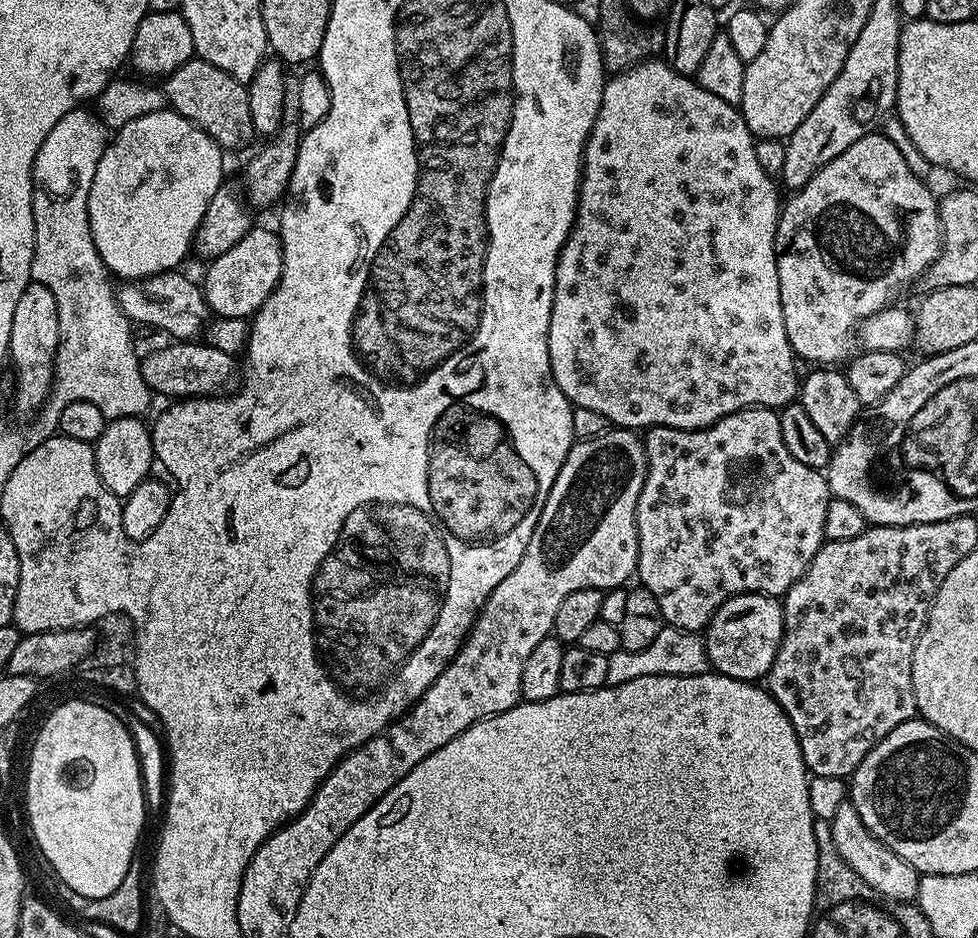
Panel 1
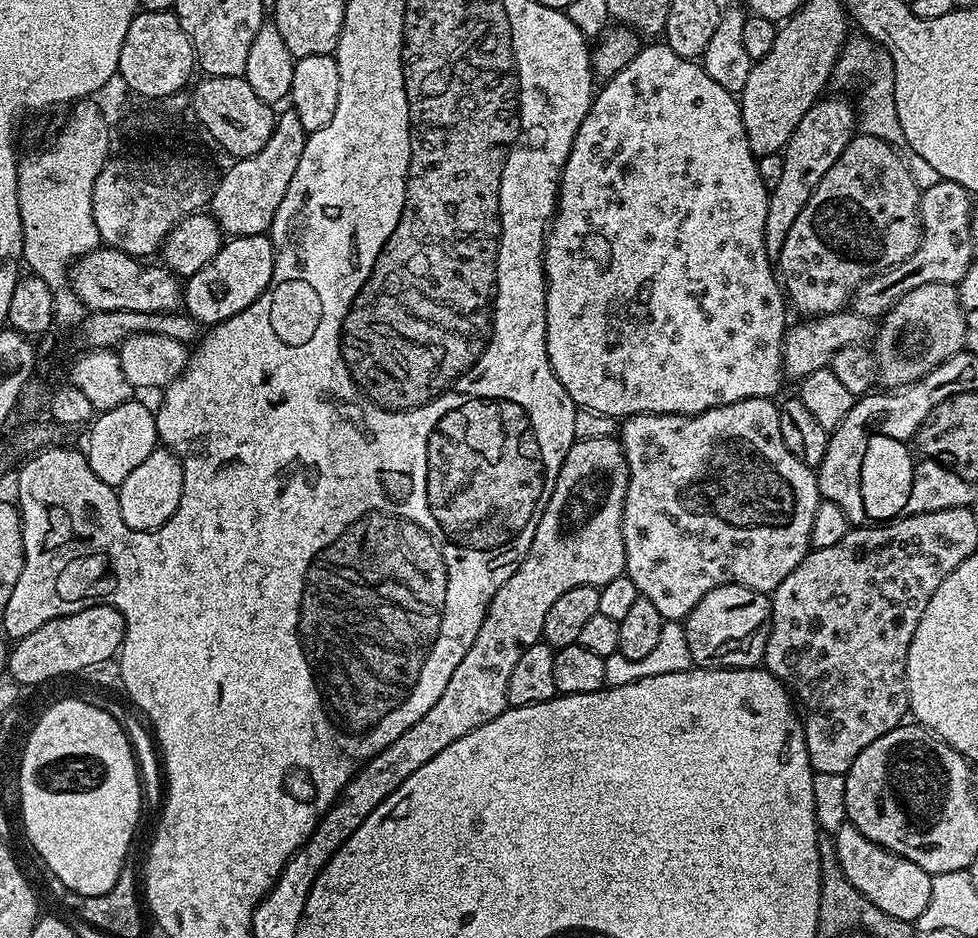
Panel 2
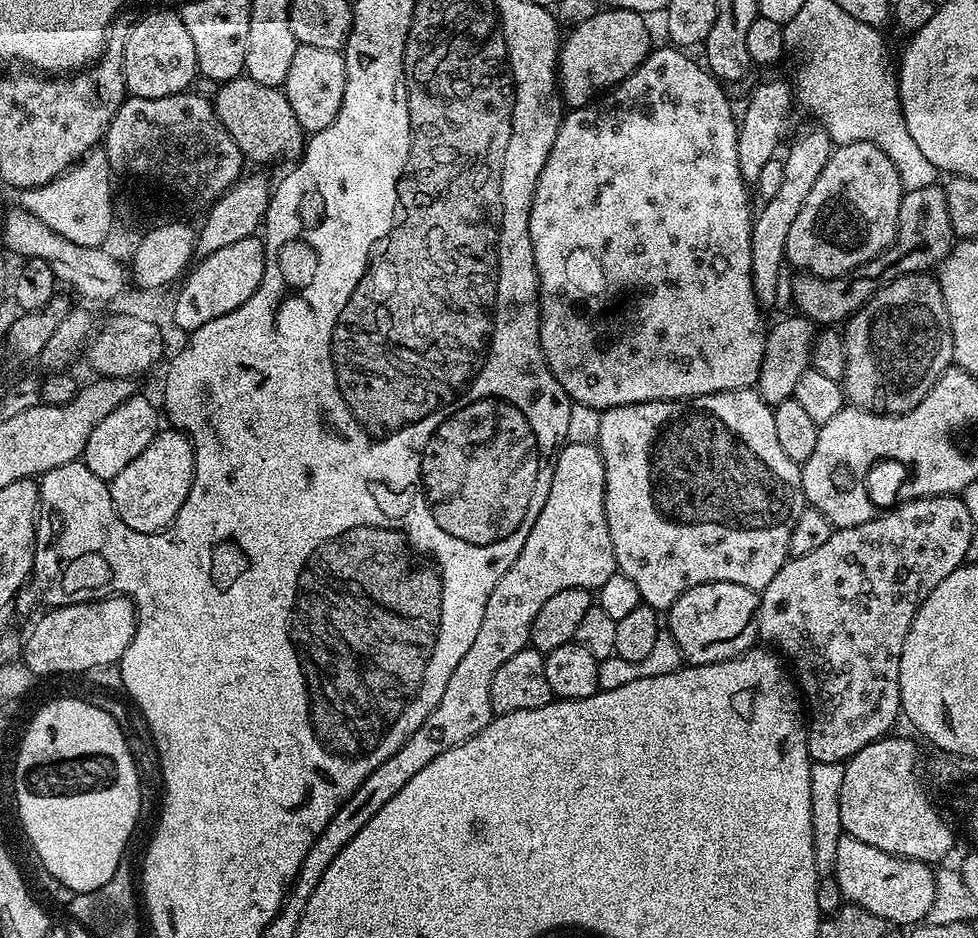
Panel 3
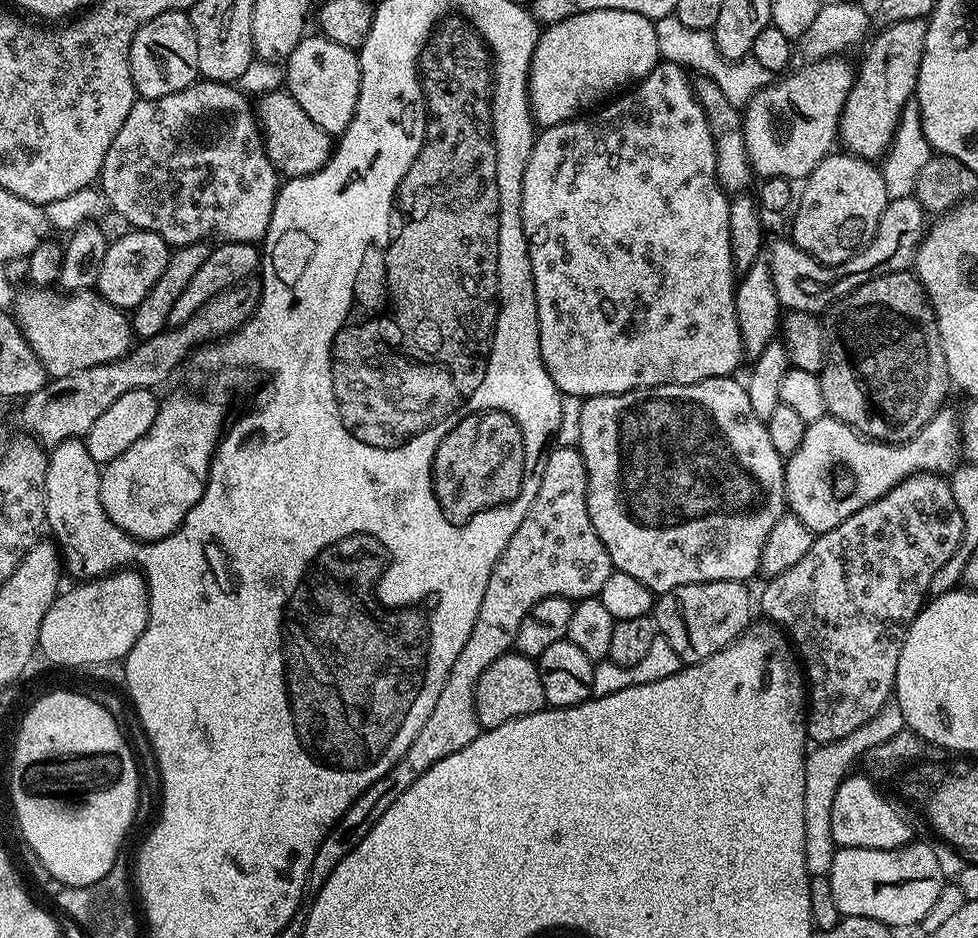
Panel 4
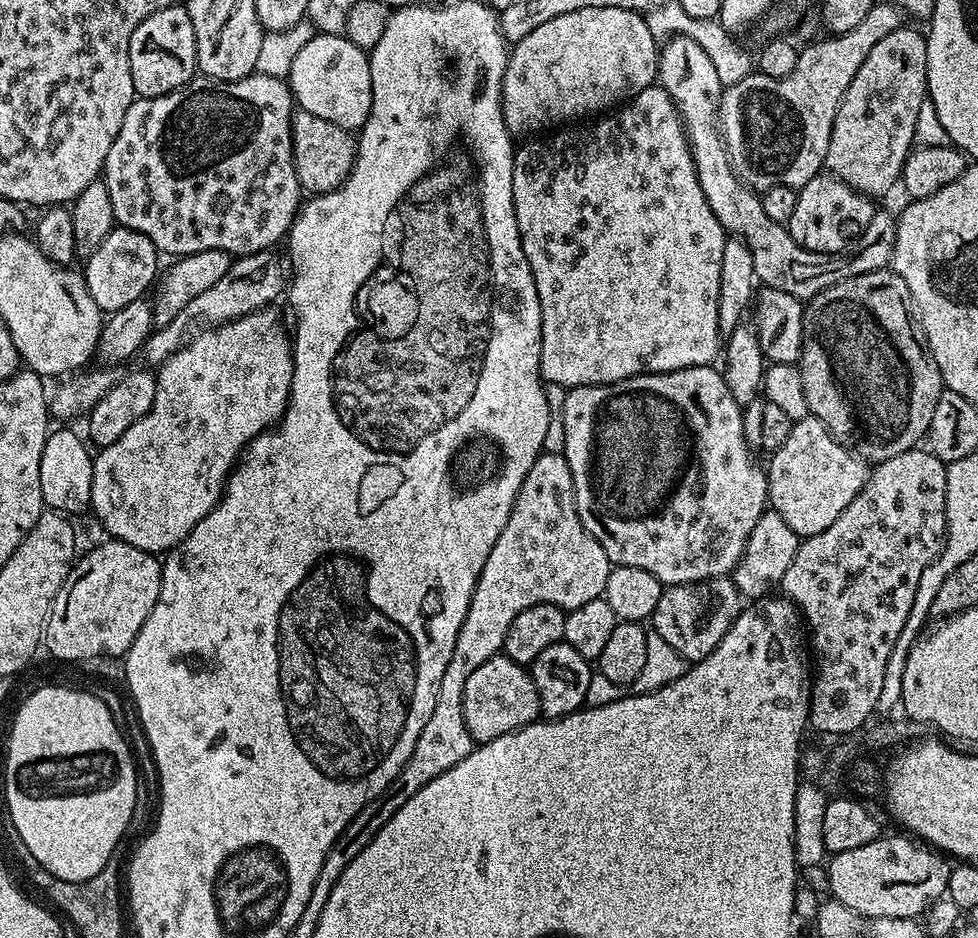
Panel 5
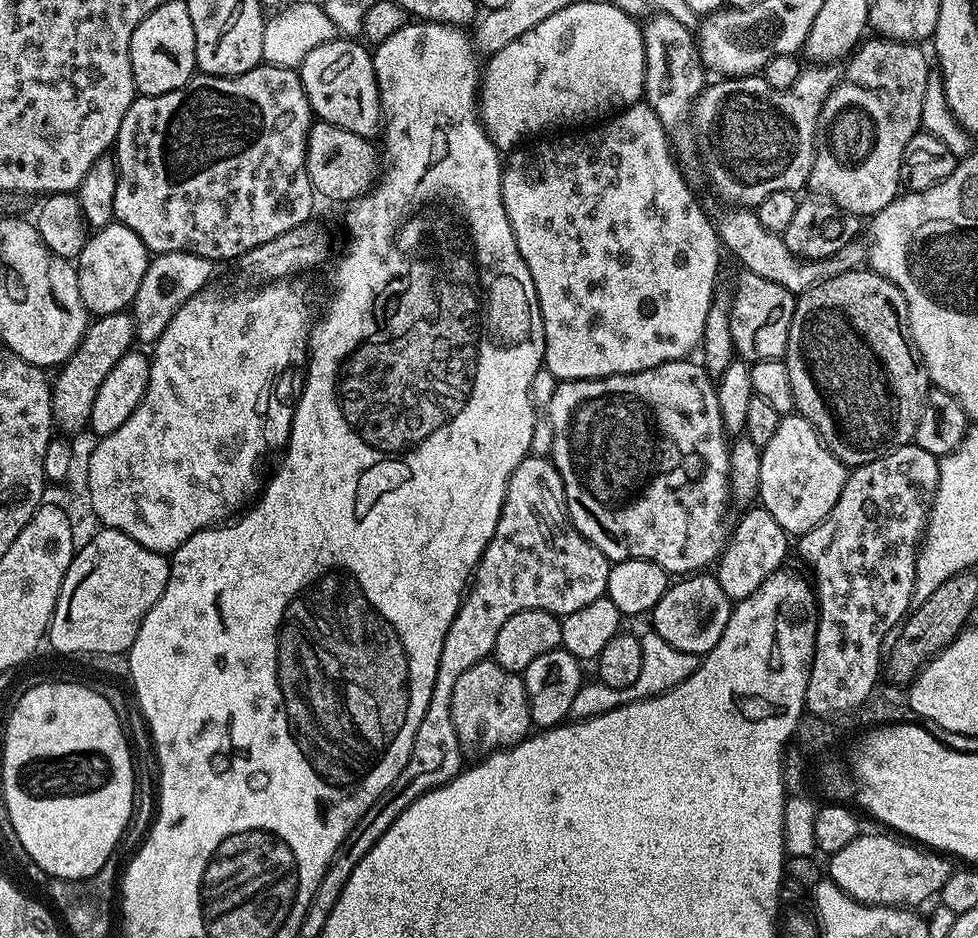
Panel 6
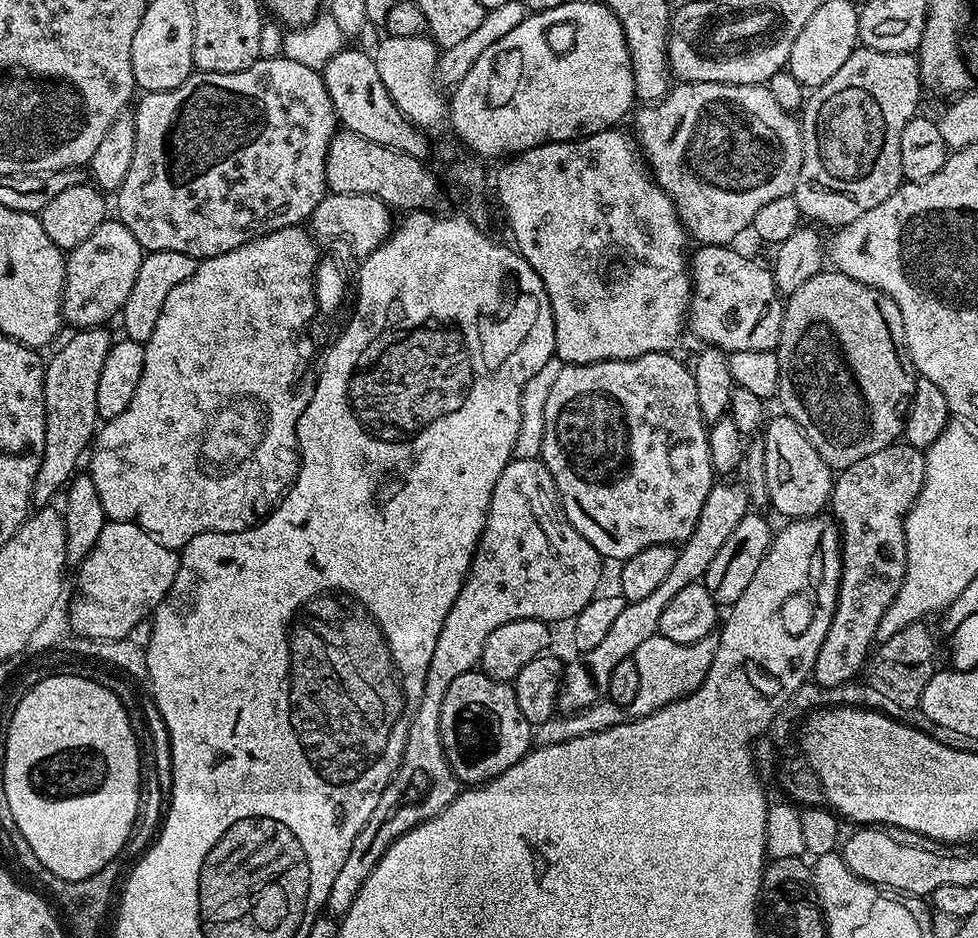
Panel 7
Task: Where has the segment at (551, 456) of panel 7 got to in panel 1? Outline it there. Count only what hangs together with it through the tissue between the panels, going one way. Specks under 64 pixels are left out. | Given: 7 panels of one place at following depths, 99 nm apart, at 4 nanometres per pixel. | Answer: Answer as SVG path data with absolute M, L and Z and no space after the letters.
M744 408L741 412L730 414L709 428L650 428L643 437L644 449L648 455L648 473L646 482L642 486L642 494L638 498L636 511L636 529L638 530L638 562L635 575L640 576L639 583L658 602L664 615L665 625L680 628L683 632L703 633L712 616L731 596L743 592L761 592L767 596L783 597L784 593L802 578L802 574L810 566L814 554L826 543L824 527L826 526L826 512L834 499L832 491L828 489L828 477L821 469L805 466L798 462L790 450L786 450L786 442L782 442L782 426L780 417L771 408Z

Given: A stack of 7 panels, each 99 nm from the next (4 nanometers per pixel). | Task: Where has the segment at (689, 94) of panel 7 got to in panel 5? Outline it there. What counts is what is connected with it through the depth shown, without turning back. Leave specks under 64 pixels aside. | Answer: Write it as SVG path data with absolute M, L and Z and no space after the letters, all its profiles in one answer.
M878 2L854 30L829 35L829 40L817 39L812 42L817 44L809 48L801 47L798 62L794 62L794 70L790 70L786 78L749 74L742 78L742 82L725 87L720 94L720 135L724 137L728 161L734 174L747 188L763 190L774 186L790 186L799 190L806 182L810 182L810 178L821 175L840 99L846 94L850 82L854 82L858 66L866 62L866 54L870 54L870 50L874 50L874 46L878 46L886 34L901 28L905 20L904 13L895 3Z

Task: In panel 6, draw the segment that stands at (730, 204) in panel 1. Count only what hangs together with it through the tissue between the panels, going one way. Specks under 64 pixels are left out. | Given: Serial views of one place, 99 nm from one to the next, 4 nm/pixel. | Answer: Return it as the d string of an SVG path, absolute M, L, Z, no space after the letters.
M647 102L632 104L629 108L625 108L623 112L615 113L611 118L605 119L599 126L589 127L587 130L581 131L579 134L560 134L557 140L548 140L552 138L544 138L533 148L524 148L528 146L520 146L511 153L512 156L507 157L506 163L503 165L500 173L500 185L502 186L502 202L506 210L506 218L510 218L510 226L514 230L514 238L518 242L518 254L522 254L522 262L526 262L526 266L530 270L530 278L534 278L534 290L538 294L538 302L542 310L542 322L544 323L544 363L543 367L548 369L550 374L556 376L557 381L562 380L597 380L603 376L621 376L622 374L630 374L631 372L641 372L642 370L650 370L659 364L665 364L671 360L683 360L689 355L691 348L695 349L699 345L702 338L702 330L706 326L706 314L710 314L710 306L712 305L713 296L717 295L716 288L716 271L720 268L720 252L722 253L722 245L718 239L718 228L715 223L708 221L706 213L700 209L700 204L696 201L696 196L692 193L690 185L684 181L682 173L676 169L676 164L672 161L672 152L668 149L669 133L662 126L662 122L658 118L658 114L654 114L654 110Z

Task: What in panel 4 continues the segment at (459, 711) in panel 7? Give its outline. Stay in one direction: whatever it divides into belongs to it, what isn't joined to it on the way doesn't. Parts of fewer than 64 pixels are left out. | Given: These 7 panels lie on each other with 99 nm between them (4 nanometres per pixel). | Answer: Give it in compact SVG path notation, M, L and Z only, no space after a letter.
M510 650L505 656L499 656L478 678L478 686L474 690L474 702L481 729L497 728L519 716L543 712L546 707L546 694L542 694L542 678L537 661L530 656L522 656L515 650Z

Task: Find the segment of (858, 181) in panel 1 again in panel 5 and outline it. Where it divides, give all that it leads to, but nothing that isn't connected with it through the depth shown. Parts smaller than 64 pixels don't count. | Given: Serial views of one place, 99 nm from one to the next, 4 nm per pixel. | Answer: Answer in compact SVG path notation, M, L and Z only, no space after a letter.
M831 174L810 178L797 191L798 206L786 225L788 233L806 250L840 254L851 240L859 241L874 215L873 201Z

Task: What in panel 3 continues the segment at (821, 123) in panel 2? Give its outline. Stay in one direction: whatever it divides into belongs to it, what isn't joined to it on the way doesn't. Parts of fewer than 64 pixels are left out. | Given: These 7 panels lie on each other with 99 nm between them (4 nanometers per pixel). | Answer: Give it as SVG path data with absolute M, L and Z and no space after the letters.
M823 127L816 128L813 132L804 132L800 141L788 150L788 156L783 157L784 174L782 187L774 198L763 201L764 209L755 213L752 221L750 270L752 271L752 289L761 305L768 306L776 300L776 291L780 288L780 271L786 268L786 238L802 206L806 206L806 198L814 182L818 182L818 174L822 174L822 166L832 156L834 145Z

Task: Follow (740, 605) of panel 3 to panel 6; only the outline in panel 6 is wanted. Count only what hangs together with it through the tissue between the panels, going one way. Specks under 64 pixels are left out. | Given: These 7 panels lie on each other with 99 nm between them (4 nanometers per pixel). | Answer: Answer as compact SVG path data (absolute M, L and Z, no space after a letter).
M688 574L677 580L680 580L677 584L676 581L669 583L666 594L662 594L659 602L652 607L650 628L671 648L700 658L716 645L718 638L722 638L722 630L726 630L726 622L730 622L734 604L728 599L726 590L718 586L715 575Z

